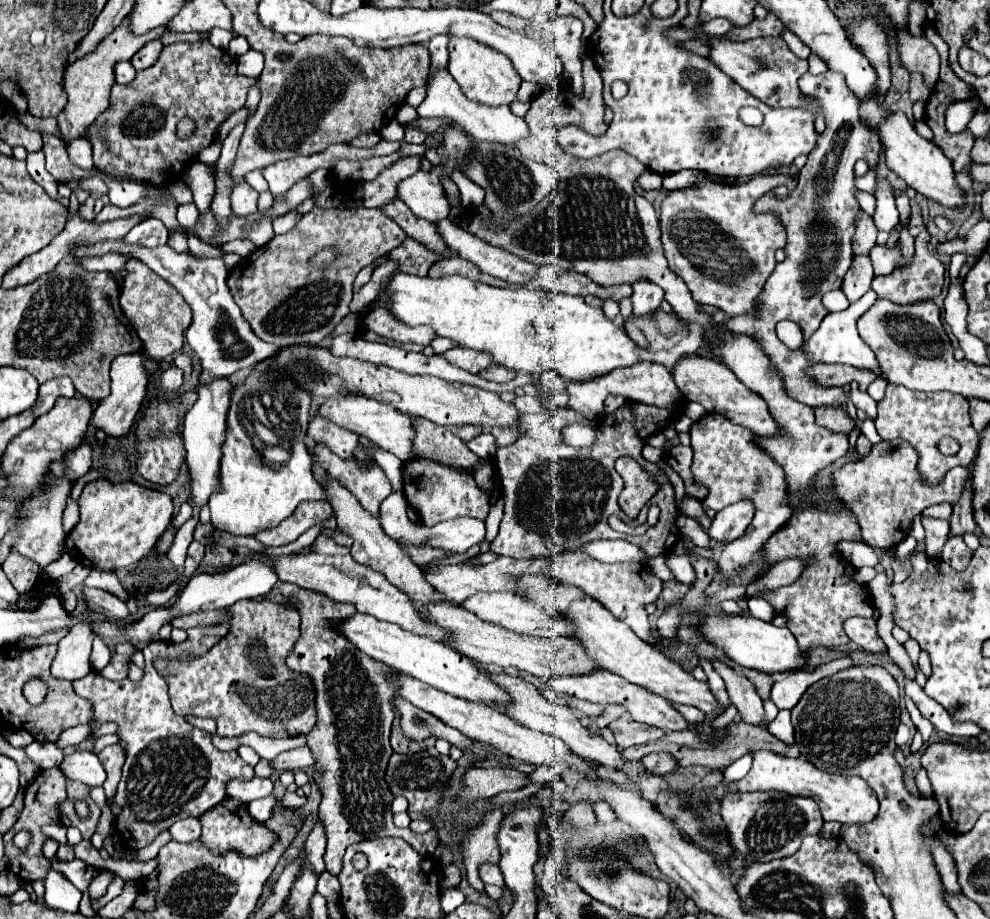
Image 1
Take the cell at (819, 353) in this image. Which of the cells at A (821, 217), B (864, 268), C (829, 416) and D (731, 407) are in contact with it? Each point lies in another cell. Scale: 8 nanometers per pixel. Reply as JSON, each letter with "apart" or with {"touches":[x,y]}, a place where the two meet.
{"A":{"touches":[818,326]},"B":{"touches":[862,296]},"C":"apart","D":"apart"}

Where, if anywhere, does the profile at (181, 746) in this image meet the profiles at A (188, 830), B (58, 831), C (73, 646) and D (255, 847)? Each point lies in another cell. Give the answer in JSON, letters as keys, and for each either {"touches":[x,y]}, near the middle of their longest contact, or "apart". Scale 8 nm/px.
{"A":{"touches":[184,818]},"B":"apart","C":{"touches":[84,676]},"D":{"touches":[212,807]}}

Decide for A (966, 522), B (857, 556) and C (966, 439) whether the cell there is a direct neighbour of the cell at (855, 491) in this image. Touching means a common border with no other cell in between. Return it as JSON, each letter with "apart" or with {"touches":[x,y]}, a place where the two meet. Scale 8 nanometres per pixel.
{"A":{"touches":[962,487]},"B":{"touches":[867,544]},"C":{"touches":[918,461]}}

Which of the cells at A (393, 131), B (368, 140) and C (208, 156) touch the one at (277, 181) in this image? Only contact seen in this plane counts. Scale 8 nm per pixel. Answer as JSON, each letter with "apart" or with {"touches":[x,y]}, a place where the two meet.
{"A":{"touches":[396,141]},"B":{"touches":[361,147]},"C":"apart"}

